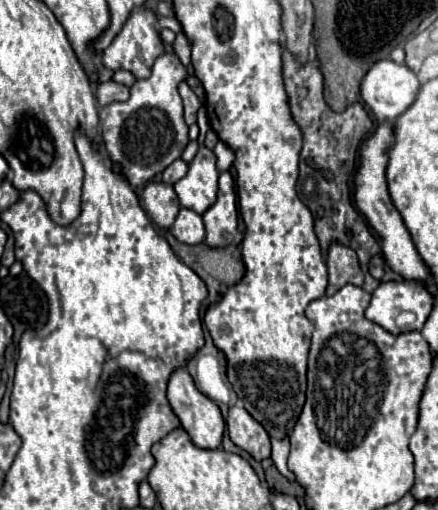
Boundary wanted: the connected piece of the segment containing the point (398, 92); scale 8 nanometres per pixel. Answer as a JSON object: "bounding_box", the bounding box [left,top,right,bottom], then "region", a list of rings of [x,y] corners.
{"bounding_box":[361,59,419,121],"region":[[[391,59],[375,63],[361,81],[361,97],[377,121],[397,119],[419,91],[417,75]]]}

